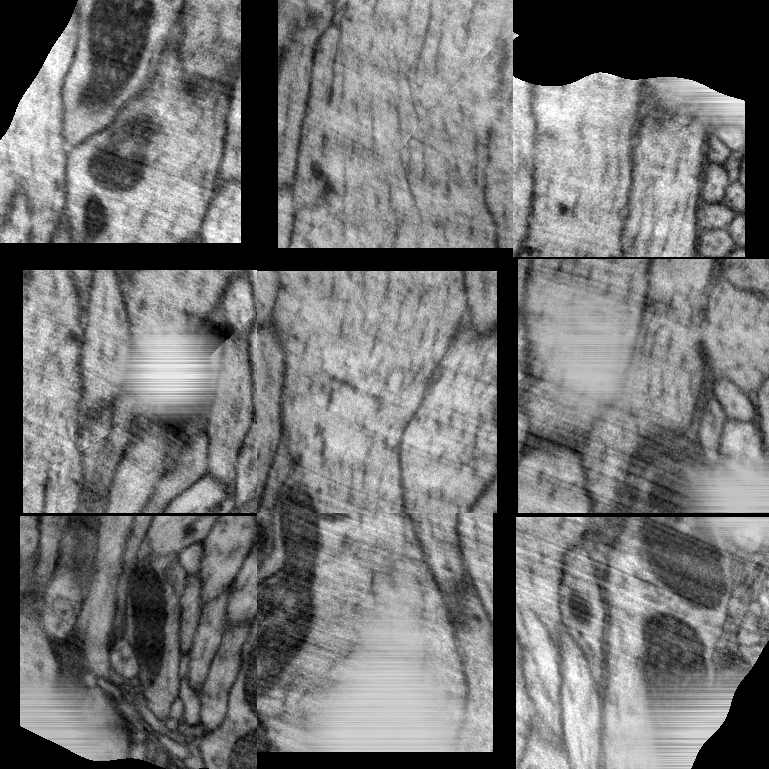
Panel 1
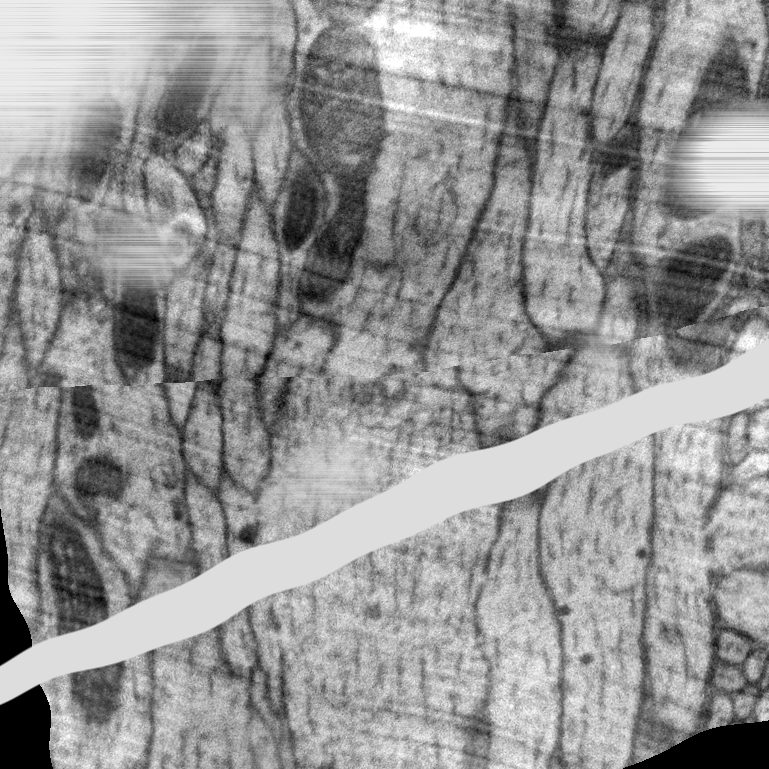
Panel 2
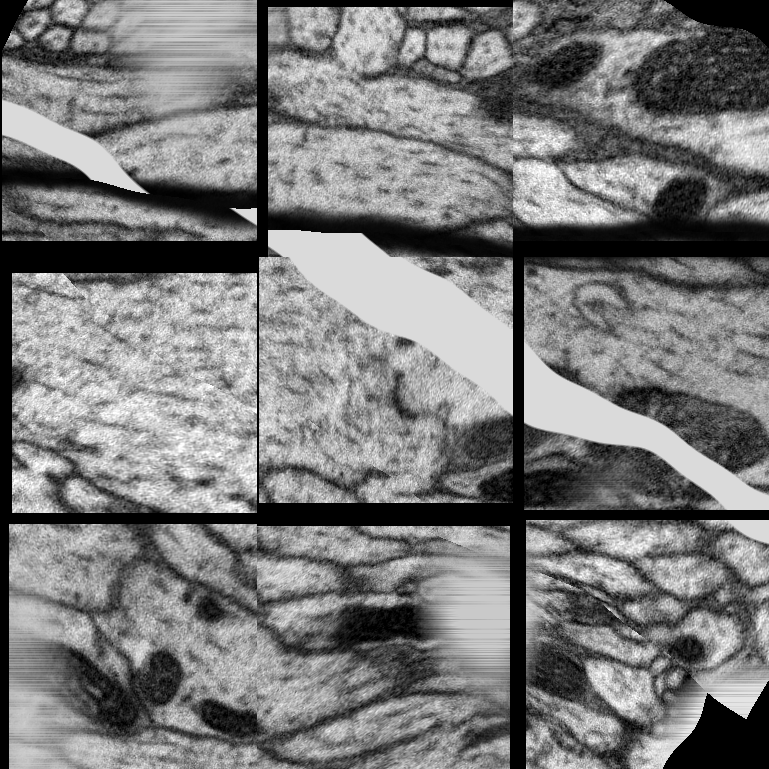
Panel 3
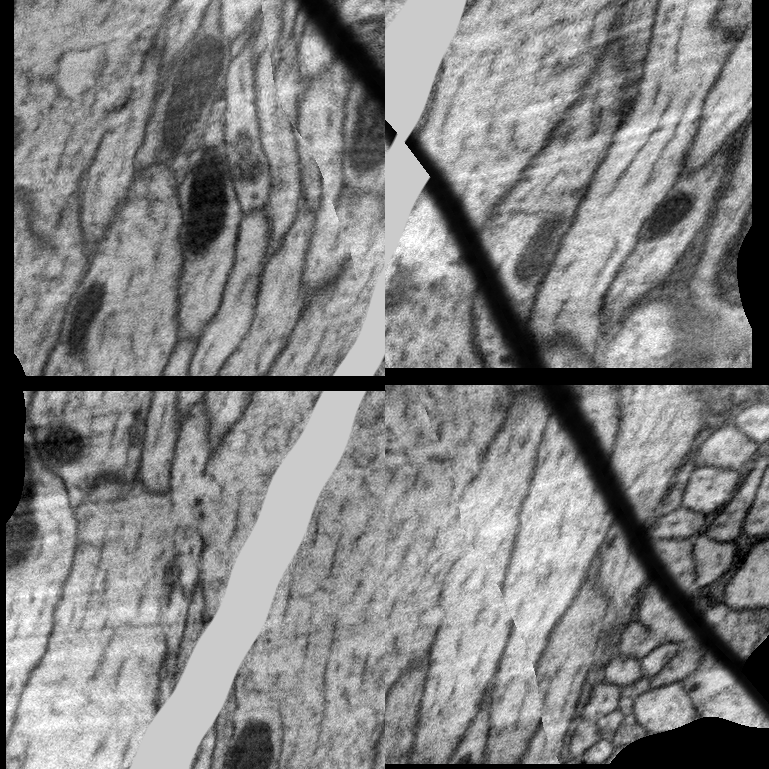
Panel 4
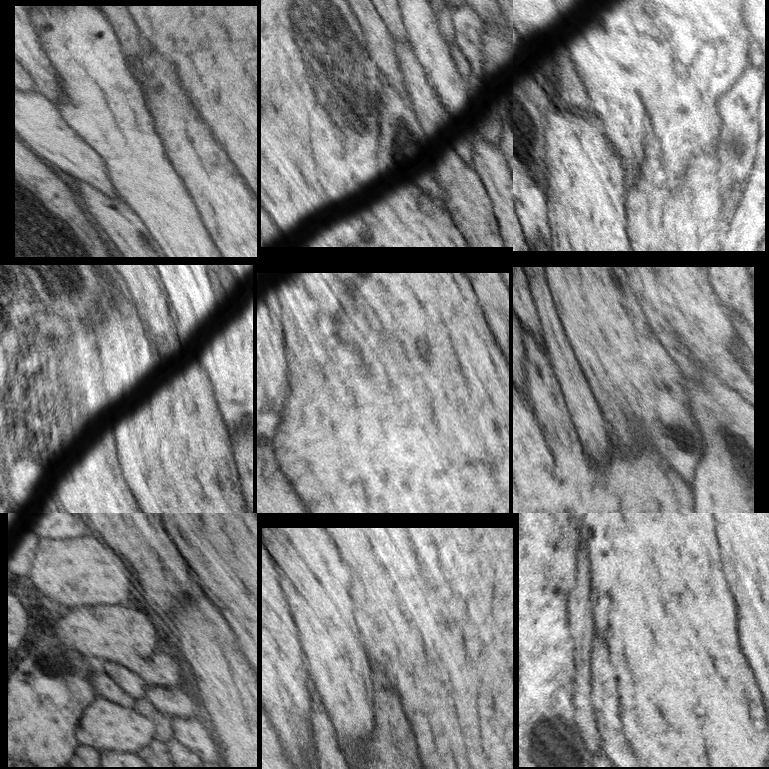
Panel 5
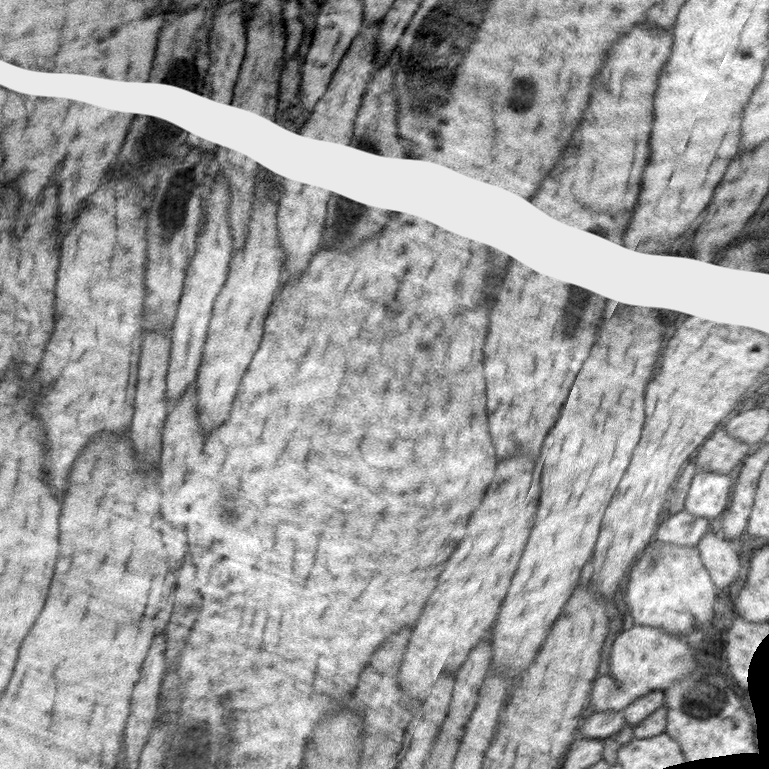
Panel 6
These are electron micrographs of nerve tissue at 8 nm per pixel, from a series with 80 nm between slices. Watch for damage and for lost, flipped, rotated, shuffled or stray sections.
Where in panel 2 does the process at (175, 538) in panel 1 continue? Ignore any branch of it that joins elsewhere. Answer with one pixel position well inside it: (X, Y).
(179, 222)

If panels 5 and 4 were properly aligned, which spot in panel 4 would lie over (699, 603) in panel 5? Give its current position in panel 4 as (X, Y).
(89, 608)

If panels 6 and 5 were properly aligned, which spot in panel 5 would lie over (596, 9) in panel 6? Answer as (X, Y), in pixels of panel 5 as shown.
(191, 21)

